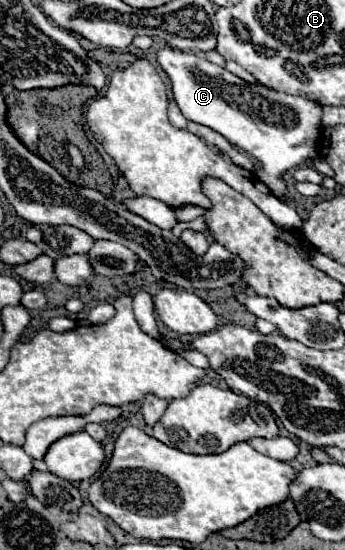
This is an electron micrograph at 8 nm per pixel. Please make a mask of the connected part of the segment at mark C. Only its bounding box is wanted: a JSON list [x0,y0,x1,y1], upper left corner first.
[157,49,321,199]

